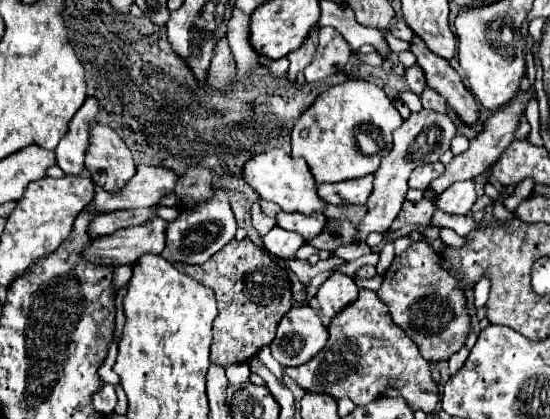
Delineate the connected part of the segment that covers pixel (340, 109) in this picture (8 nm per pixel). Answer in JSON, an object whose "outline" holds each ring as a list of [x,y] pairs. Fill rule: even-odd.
{"outline":[[[347,80],[339,86],[333,86],[327,92],[323,92],[311,104],[311,108],[307,108],[301,114],[301,118],[297,120],[297,124],[291,132],[291,148],[293,148],[291,156],[305,158],[305,162],[317,182],[343,182],[343,180],[367,176],[379,168],[379,160],[391,150],[391,134],[401,124],[403,124],[403,120],[401,120],[399,112],[395,110],[393,102],[385,96],[385,92],[379,86],[369,84],[365,80]],[[361,124],[375,126],[379,130],[379,134],[383,136],[385,146],[379,152],[381,156],[379,154],[365,156],[357,148],[355,130]]]}

